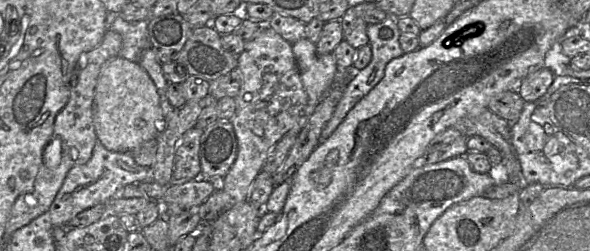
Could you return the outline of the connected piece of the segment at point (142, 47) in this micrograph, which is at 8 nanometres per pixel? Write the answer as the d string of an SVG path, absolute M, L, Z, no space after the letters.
M121 16L115 19L111 29L122 37L120 57L140 63L143 52L150 47L147 24L147 20L127 22Z

